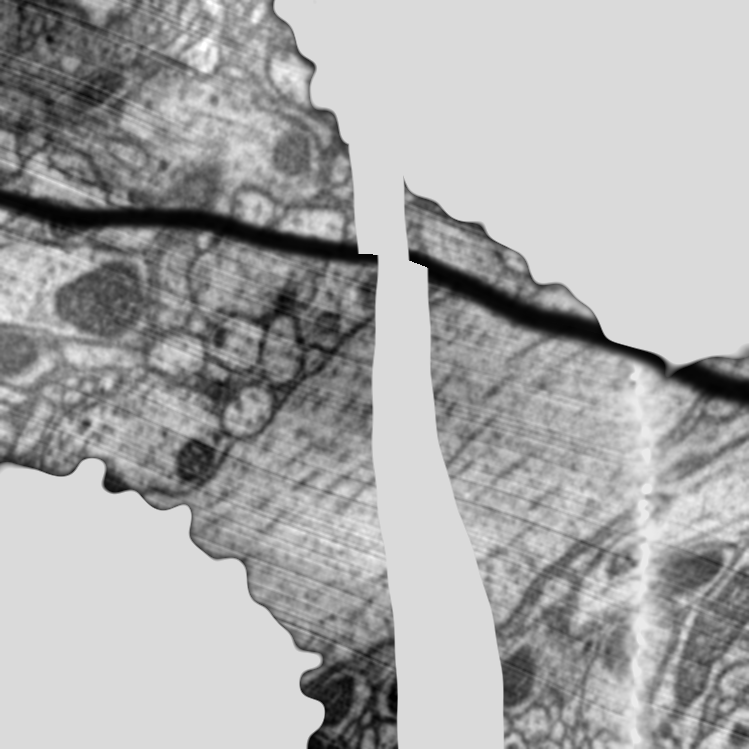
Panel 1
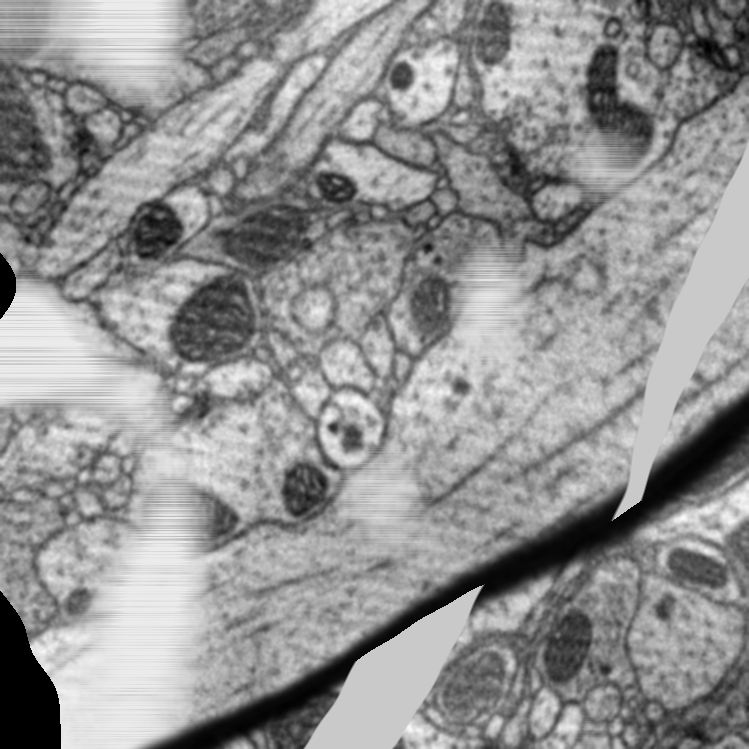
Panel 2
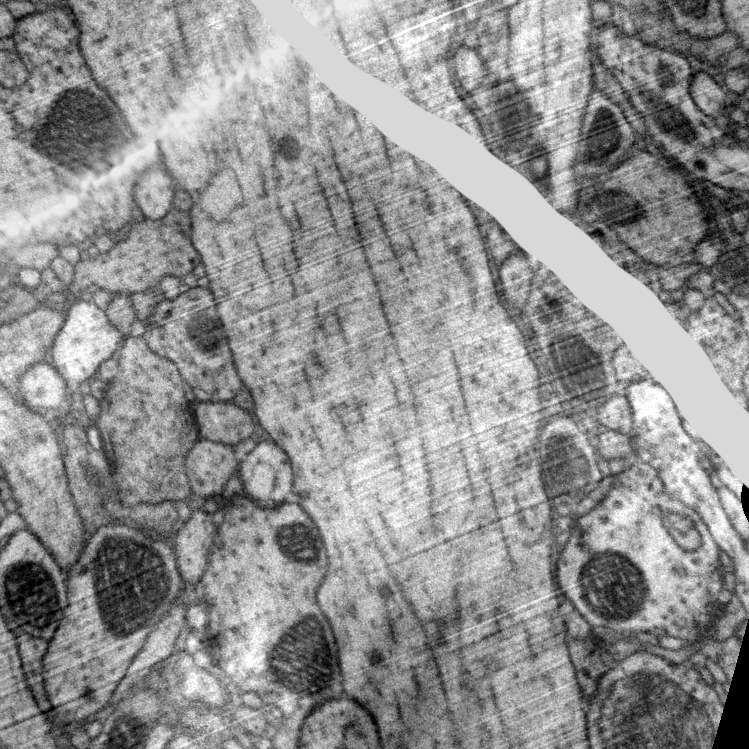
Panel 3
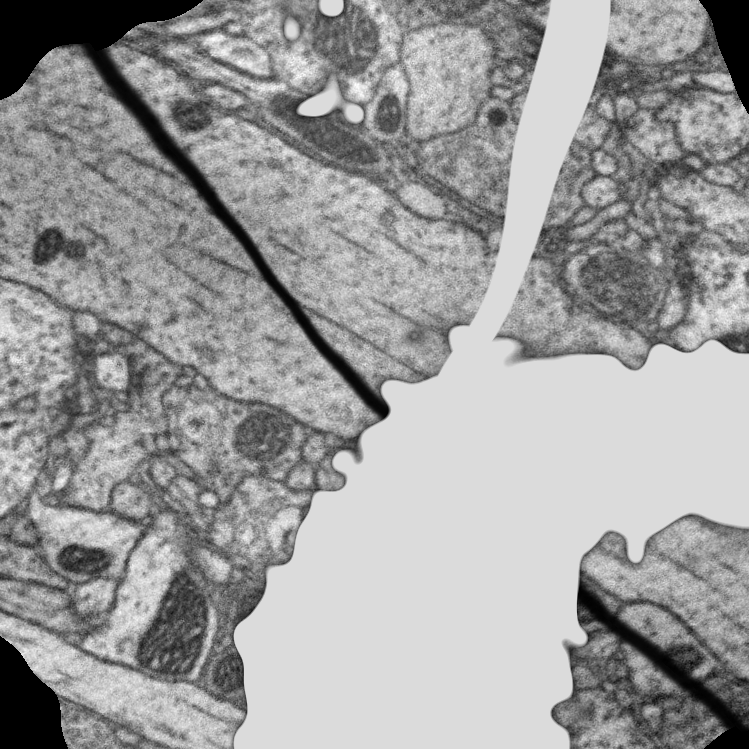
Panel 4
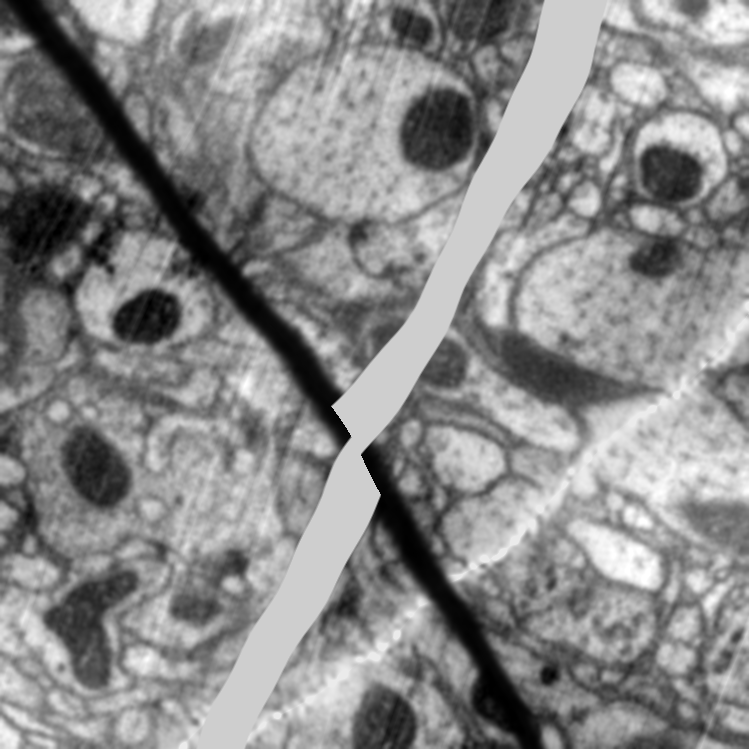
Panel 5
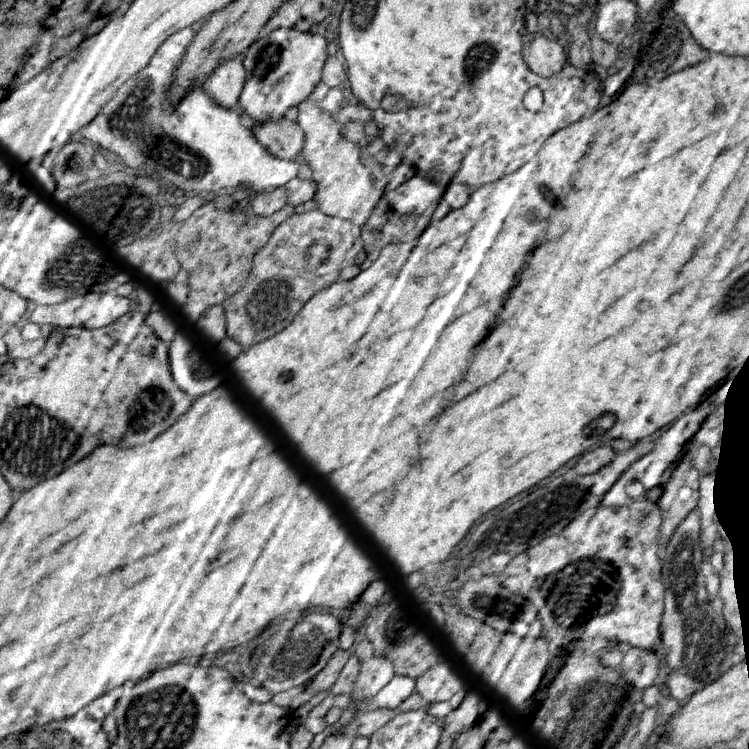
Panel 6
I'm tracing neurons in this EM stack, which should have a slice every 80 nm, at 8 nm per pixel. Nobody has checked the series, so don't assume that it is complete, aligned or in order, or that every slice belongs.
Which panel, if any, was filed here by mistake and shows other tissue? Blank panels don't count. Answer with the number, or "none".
5

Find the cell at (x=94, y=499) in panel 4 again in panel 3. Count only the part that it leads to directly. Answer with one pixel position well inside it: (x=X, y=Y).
(x=156, y=248)

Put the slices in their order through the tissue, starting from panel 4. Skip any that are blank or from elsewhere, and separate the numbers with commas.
4, 6, 2, 3, 1

